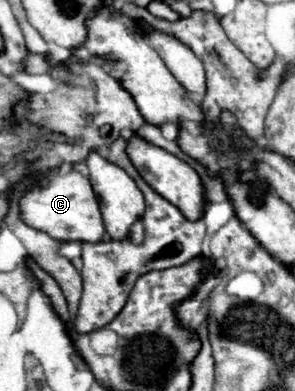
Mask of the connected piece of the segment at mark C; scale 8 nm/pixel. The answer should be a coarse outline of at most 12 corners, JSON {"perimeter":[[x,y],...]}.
{"perimeter":[[59,168],[31,186],[21,218],[59,242],[101,242],[91,182]]}

